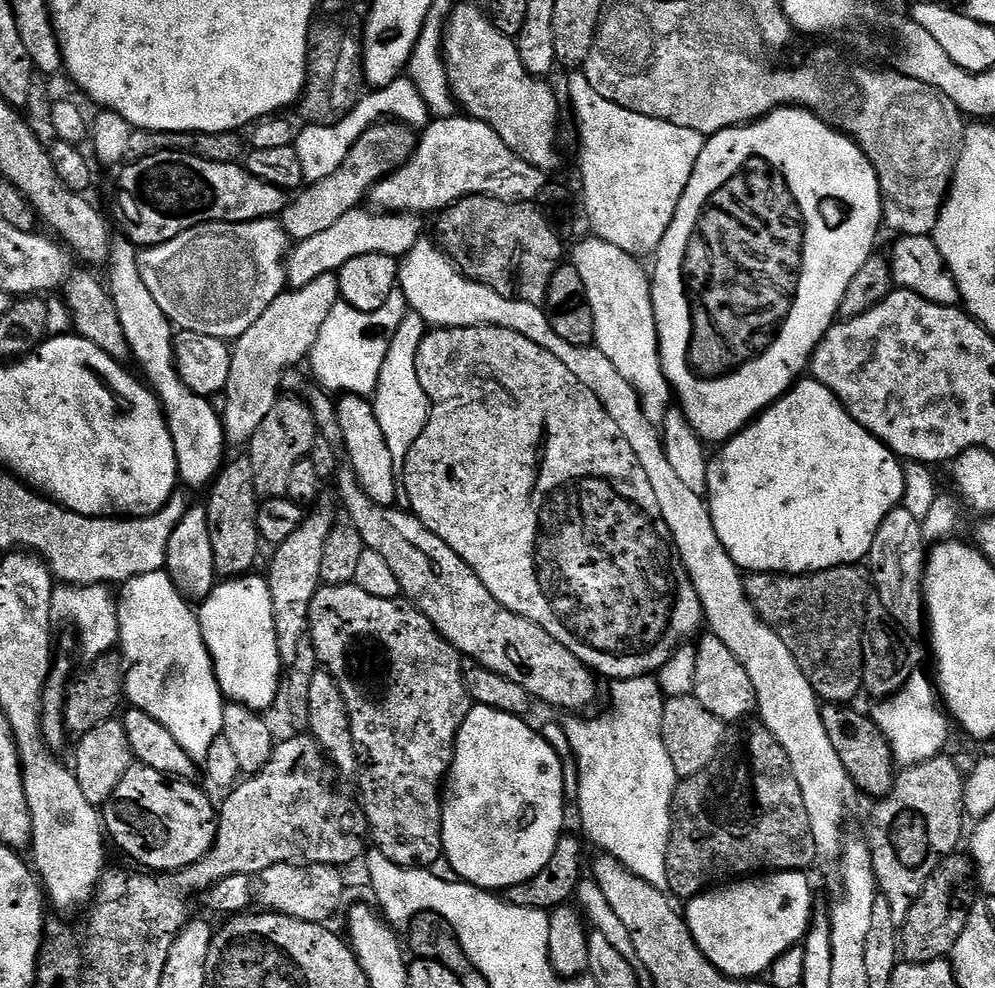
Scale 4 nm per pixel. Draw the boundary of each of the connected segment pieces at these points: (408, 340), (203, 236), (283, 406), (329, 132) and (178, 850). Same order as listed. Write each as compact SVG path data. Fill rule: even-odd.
M409 310L402 318L402 326L398 326L398 334L394 334L390 342L386 362L382 362L382 374L378 374L378 386L374 393L378 426L382 426L382 434L386 438L386 446L390 446L390 454L397 458L410 454L410 446L418 442L418 434L422 434L428 424L428 395L422 390L422 382L418 382L416 369L418 346L422 346L425 335L423 318L417 312Z
M279 219L255 220L241 224L199 224L165 244L153 244L139 253L142 282L146 282L150 294L154 294L158 306L162 306L164 316L177 329L194 334L210 334L234 342L258 318L278 294L286 288L286 261L290 251L290 241L284 233Z
M277 399L274 410L266 414L262 426L252 435L252 439L246 448L246 455L254 466L254 486L257 493L264 498L284 498L288 491L286 485L290 479L290 473L299 460L309 455L318 429L312 411L307 403L301 400Z
M401 78L369 93L369 96L364 96L361 100L357 99L353 103L351 112L342 117L337 124L330 126L309 124L299 129L294 147L302 162L302 174L305 181L330 178L330 174L334 174L334 170L338 170L338 166L346 162L346 154L350 154L350 150L358 142L358 138L366 134L368 127L381 123L385 118L403 122L416 130L428 127L430 123L428 107L426 102L422 102L422 94L418 94L412 80Z
M133 763L132 768L122 774L122 782L118 782L114 794L110 794L108 801L102 805L104 827L111 843L113 840L130 859L137 860L141 869L156 874L178 872L198 862L214 846L218 827L217 805L212 805L213 797L201 788L195 788L187 779L167 776L158 770L150 770L150 766L145 764Z

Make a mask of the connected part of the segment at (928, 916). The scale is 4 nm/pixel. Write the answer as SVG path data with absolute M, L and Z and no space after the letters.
M950 855L936 867L934 874L926 878L926 886L922 886L922 894L918 894L914 906L910 906L910 914L906 914L898 939L903 959L909 964L951 957L958 938L962 938L962 930L966 930L968 913L978 899L977 893L972 893L977 868L971 855L960 855Z

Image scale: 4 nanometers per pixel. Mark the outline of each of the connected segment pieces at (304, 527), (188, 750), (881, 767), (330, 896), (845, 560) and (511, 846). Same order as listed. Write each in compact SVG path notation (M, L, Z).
M316 506L305 515L298 530L286 538L286 542L275 545L272 561L268 564L266 579L270 590L270 602L274 610L274 630L278 636L281 661L291 666L298 654L298 642L308 635L308 615L314 594L322 587L322 553L326 551L326 538L334 526L332 512Z
M161 570L135 576L132 580L125 580L118 592L116 609L120 623L118 648L119 651L124 651L123 659L126 664L126 659L128 659L129 664L124 673L124 694L127 703L131 707L140 708L146 714L150 714L150 718L154 718L159 724L166 726L166 730L170 730L170 734L174 734L174 742L178 742L178 746L182 746L185 754L191 760L202 762L202 776L204 772L205 778L208 779L207 787L213 793L227 794L231 792L241 779L242 773L234 749L222 735L224 731L222 714L226 697L220 691L216 681L216 671L212 665L206 642L200 633L200 622L193 605L181 596L167 571Z
M825 703L820 713L822 726L826 726L826 734L830 734L830 742L838 758L842 758L846 774L850 774L853 789L857 793L865 792L871 798L888 796L898 775L898 765L890 750L890 742L886 742L886 734L882 734L871 715L863 716L858 709L843 708L840 704L843 703Z
M276 864L260 873L254 884L254 896L261 909L278 912L282 916L298 918L302 922L324 924L340 908L344 900L344 875L339 868L309 864Z
M811 378L801 379L792 385L792 389L772 404L765 412L760 413L747 428L743 428L731 440L725 440L717 456L708 461L708 491L706 499L708 509L714 522L714 530L718 530L718 542L726 546L726 554L735 562L737 568L745 573L753 572L821 572L827 568L843 564L858 564L867 557L874 542L874 534L878 534L878 526L890 514L890 510L901 507L904 496L904 470L896 453L890 451L876 436L871 436L857 420L838 402L838 398L826 386Z
M476 704L468 711L466 722L462 722L460 732L456 735L456 753L452 755L452 766L449 768L446 777L446 791L442 796L442 834L440 835L444 843L442 856L445 861L448 859L449 866L457 872L455 875L463 883L472 884L475 888L483 888L485 890L500 890L496 888L501 888L501 890L507 890L516 884L526 882L550 862L554 850L557 849L557 842L560 841L561 835L565 831L564 767L558 758L558 754L554 754L552 747L545 742L543 735L537 729L535 732L527 724L528 722L527 719L511 716L502 710L494 710L493 708Z

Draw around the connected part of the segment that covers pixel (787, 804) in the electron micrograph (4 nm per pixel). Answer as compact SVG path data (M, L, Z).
M752 722L741 723L737 727L741 728L733 736L731 733L725 739L720 755L716 757L714 762L710 762L710 766L706 766L706 770L693 776L685 776L677 783L676 796L672 800L672 837L668 843L668 861L666 862L666 870L668 871L666 888L673 897L691 898L699 892L719 885L721 882L731 881L733 878L744 878L749 874L767 872L799 872L808 870L812 863L817 863L816 843L814 842L814 834L810 830L810 818L806 814L806 802L802 798L802 790L798 790L798 782L792 773L790 758L786 754L786 750L782 750L782 746L770 734L768 728L759 722L748 723Z

